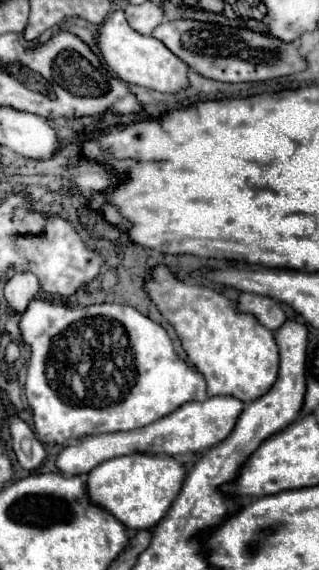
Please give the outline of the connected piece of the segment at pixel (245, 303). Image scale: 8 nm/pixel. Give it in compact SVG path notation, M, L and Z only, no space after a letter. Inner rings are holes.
M241 293L237 309L255 315L259 319L259 323L265 325L271 331L277 331L287 321L287 317L285 317L279 301L275 301L271 297L265 297L265 295Z

